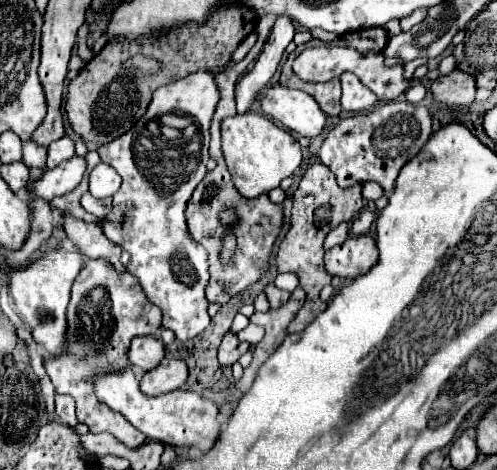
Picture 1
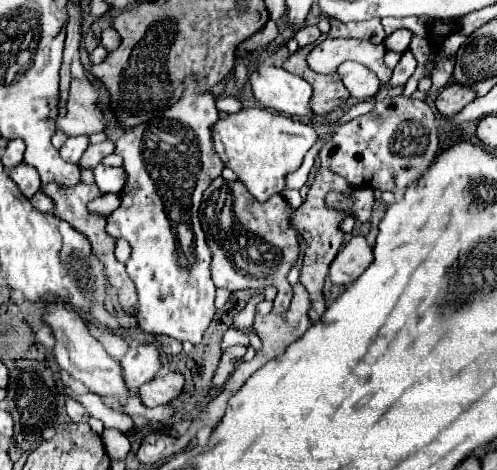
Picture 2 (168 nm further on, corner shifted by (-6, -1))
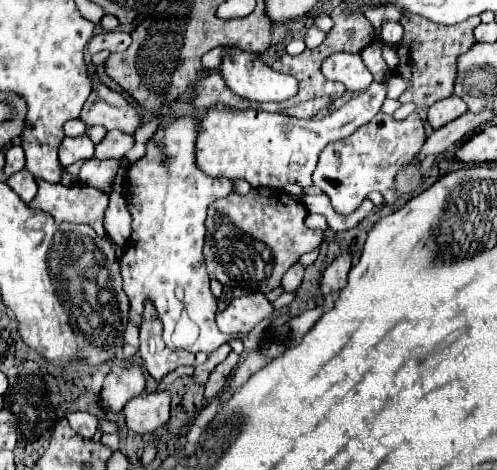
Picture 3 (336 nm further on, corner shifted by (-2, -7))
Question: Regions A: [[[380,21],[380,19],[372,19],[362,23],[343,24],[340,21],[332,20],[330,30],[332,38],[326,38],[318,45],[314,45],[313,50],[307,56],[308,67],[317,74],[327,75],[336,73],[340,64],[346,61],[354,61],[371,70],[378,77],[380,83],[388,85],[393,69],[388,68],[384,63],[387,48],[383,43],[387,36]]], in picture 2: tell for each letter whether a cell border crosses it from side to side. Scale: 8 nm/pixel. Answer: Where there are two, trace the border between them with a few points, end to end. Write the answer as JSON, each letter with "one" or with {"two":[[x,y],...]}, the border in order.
{"A":{"two":[[331,38],[362,38],[368,39],[373,43],[382,44]]}}

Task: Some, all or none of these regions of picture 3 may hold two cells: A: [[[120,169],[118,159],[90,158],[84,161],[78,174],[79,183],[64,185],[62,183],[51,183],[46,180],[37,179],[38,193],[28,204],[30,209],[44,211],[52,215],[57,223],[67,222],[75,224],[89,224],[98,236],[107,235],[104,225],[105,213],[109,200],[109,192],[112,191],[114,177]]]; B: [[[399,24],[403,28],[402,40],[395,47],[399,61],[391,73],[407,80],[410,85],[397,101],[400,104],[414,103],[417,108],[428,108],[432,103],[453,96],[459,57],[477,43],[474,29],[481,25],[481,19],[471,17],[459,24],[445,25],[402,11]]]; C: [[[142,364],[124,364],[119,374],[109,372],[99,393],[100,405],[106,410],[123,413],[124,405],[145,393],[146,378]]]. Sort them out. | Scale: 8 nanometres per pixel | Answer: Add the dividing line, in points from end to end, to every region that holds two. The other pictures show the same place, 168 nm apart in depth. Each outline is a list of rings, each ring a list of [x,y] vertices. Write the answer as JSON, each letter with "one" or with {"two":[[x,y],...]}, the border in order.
{"A":{"two":[[79,183],[86,183],[108,193]]},"B":"one","C":"one"}

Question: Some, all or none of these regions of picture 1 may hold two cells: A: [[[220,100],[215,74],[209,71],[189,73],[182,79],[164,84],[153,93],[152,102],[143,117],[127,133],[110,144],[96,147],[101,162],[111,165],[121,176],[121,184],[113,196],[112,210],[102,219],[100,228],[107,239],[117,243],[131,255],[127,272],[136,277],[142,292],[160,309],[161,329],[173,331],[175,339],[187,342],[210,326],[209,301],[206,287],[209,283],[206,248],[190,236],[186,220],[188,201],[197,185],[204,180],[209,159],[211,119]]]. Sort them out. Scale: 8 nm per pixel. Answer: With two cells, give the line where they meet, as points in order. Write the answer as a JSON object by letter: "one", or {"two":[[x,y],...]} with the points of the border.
{"A":"one"}

